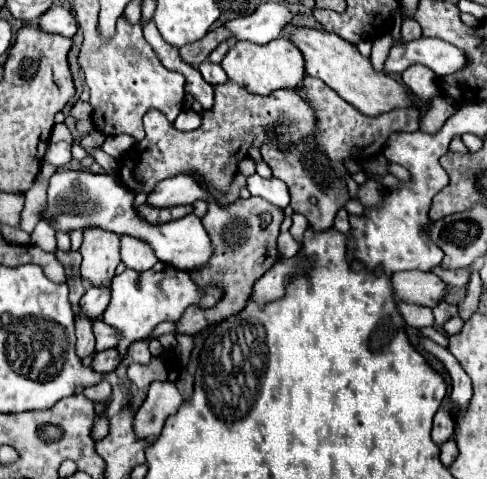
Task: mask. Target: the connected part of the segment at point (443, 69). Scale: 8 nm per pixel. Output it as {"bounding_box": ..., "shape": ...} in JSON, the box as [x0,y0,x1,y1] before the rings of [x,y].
{"bounding_box":[384,38,468,76],"shape":[[[418,38],[412,42],[404,44],[394,44],[386,62],[384,62],[384,72],[386,74],[400,74],[412,64],[422,64],[428,66],[436,76],[448,76],[456,74],[462,68],[468,66],[468,56],[438,38]]]}

